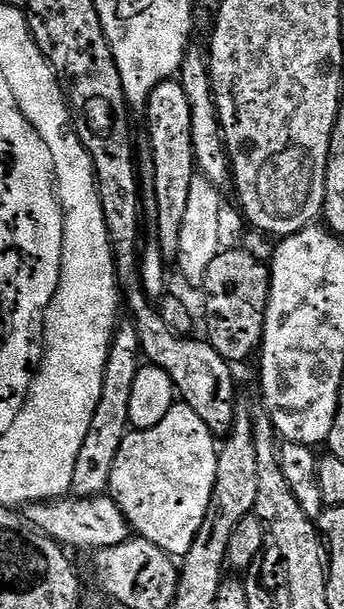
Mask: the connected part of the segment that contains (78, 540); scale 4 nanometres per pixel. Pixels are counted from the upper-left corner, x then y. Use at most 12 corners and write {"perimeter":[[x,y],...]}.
{"perimeter":[[65,496],[22,510],[65,548],[113,546],[130,534],[111,496]]}

